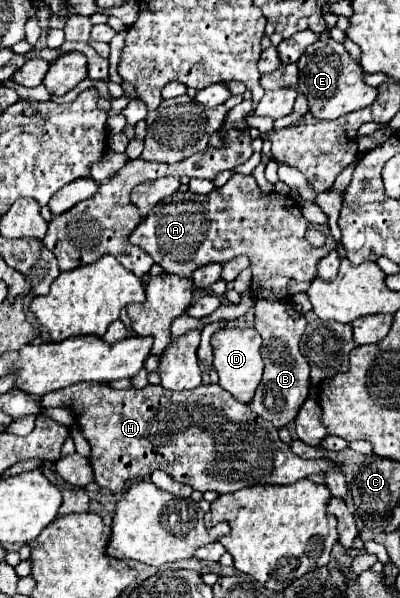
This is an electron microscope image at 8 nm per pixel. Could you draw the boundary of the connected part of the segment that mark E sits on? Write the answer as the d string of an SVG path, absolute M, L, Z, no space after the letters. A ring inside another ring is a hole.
M326 32L320 34L320 40L306 48L298 60L298 92L306 96L308 110L320 120L336 120L354 110L366 108L376 100L378 90L362 82L362 68L356 64L342 44L334 42Z

